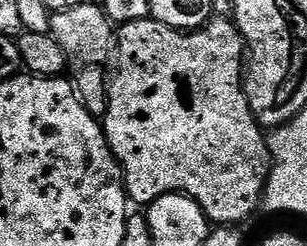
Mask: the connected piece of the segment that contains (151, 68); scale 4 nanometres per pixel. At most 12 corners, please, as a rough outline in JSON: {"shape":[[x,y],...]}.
{"shape":[[237,24],[116,32],[106,140],[131,201],[259,211],[270,145]]}

